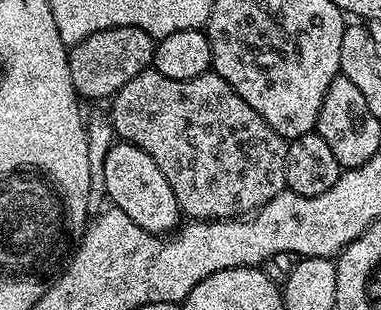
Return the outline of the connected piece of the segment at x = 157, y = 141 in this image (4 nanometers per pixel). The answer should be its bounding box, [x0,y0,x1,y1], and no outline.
[110,68,289,221]

